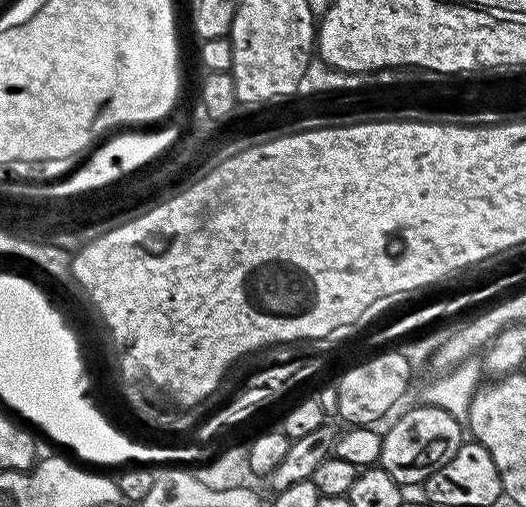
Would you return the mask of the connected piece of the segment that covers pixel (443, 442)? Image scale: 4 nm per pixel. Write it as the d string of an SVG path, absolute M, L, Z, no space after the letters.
M420 407L411 408L404 416L397 417L395 425L382 433L383 445L378 467L385 469L389 478L393 478L400 486L422 486L429 474L445 466L445 462L449 462L449 458L453 458L465 443L464 425L459 424L453 415L441 408Z

